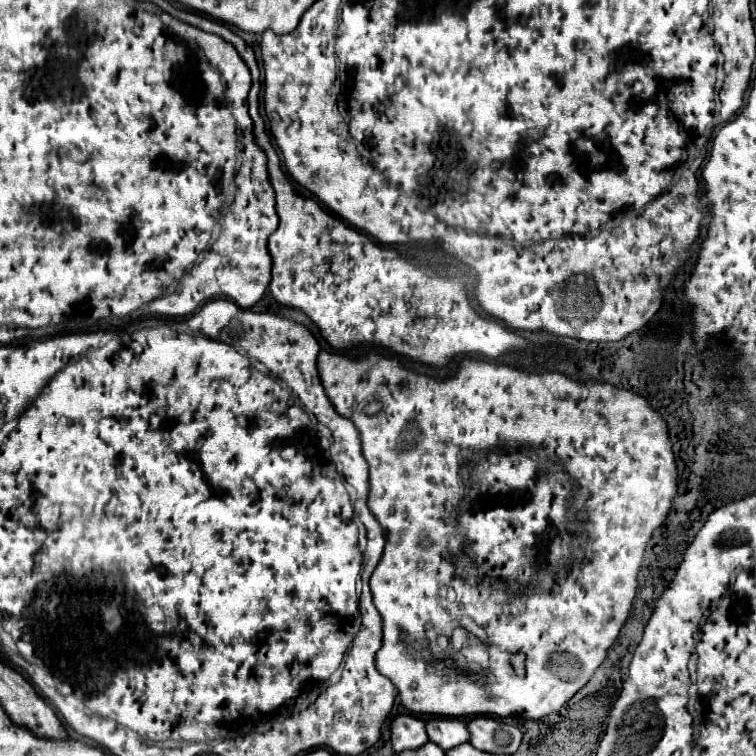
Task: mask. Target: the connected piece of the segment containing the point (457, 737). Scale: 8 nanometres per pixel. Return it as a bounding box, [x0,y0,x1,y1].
[426,719,470,751]

